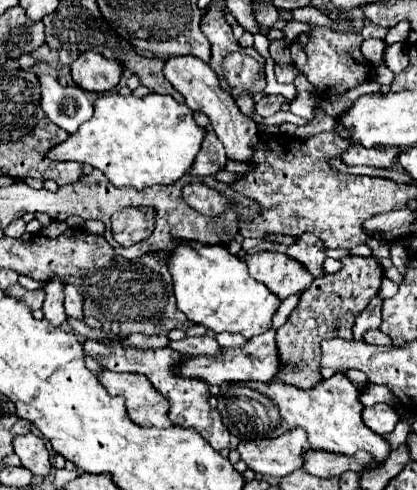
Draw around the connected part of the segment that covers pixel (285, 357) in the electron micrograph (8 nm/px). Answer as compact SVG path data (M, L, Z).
M372 256L342 258L340 272L316 278L314 284L300 296L300 302L290 312L286 324L276 330L280 370L272 380L282 384L292 384L302 390L318 386L324 380L320 374L320 342L326 340L328 334L336 334L338 338L346 340L354 338L352 336L354 318L368 306L372 296L380 292L380 280L382 280L382 268L376 264Z

